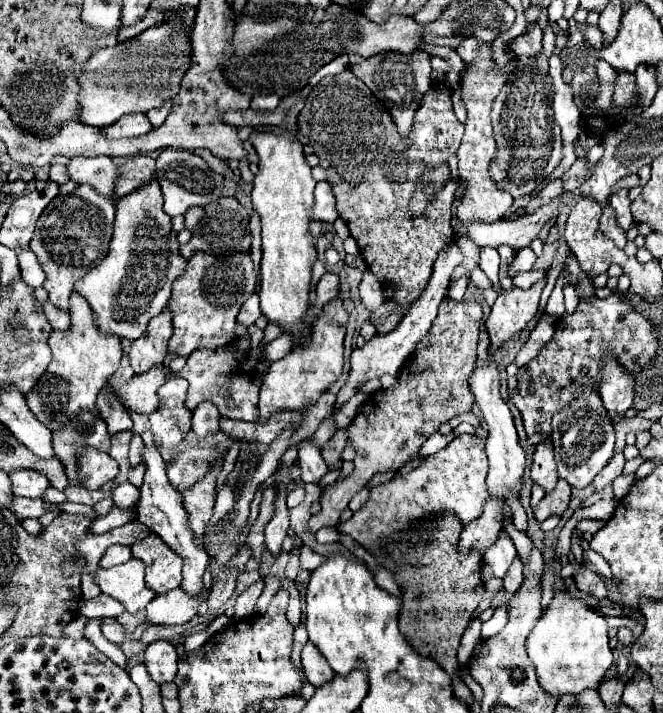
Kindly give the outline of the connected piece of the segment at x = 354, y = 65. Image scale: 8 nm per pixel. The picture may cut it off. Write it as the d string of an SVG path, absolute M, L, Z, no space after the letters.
M416 51L412 55L402 55L402 53L378 53L368 59L362 59L360 55L350 55L350 71L362 79L370 91L382 101L382 105L388 109L392 115L392 121L396 123L396 129L400 135L408 137L414 125L414 115L416 109L422 101L422 97L428 93L432 87L430 79L430 55L426 51Z

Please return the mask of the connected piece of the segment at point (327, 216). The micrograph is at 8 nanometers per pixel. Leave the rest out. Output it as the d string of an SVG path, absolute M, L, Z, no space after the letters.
M326 181L316 183L314 205L310 209L310 215L314 221L322 221L322 223L334 223L338 219L338 213L334 207L334 193L332 193L330 183L326 183Z

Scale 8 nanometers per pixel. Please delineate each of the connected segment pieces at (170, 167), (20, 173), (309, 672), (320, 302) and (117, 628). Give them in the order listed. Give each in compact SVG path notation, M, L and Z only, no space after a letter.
M178 149L160 151L160 155L156 157L156 179L164 193L164 211L170 217L184 215L188 207L194 207L194 205L204 207L216 201L220 197L222 181L224 181L224 177L216 173L212 173L210 177L208 165L198 155L194 155L192 151L178 151Z
M14 167L8 173L8 181L26 181L26 183L30 183L32 179L34 179L34 173L28 167Z
M308 641L302 649L302 667L304 667L304 673L306 673L306 679L314 685L314 687L320 687L322 683L330 681L334 671L330 669L326 657L316 651L316 645L312 645L312 641Z
M326 273L320 281L318 281L318 287L316 287L316 307L322 309L334 295L336 291L340 289L340 279L336 273Z
M112 617L102 619L102 633L104 633L104 637L108 641L112 641L116 645L120 645L124 641L124 629L122 629L122 625L116 619L112 619Z

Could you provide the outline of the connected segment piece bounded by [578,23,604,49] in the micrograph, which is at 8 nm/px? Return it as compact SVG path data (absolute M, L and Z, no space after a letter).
M582 23L582 25L578 25L578 29L582 31L582 35L584 35L584 39L586 39L586 43L590 43L590 45L594 45L594 47L602 47L602 33L600 33L600 27L598 25L590 25L590 23Z

